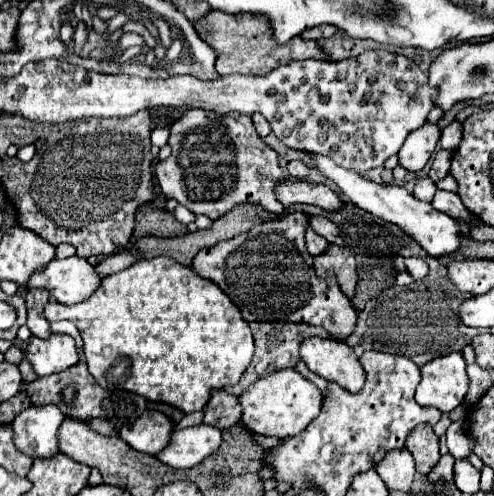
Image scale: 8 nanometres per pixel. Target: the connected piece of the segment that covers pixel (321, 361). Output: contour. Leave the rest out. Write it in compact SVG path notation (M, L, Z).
M311 336L301 344L301 358L311 372L329 382L337 382L349 392L363 388L365 370L347 342Z

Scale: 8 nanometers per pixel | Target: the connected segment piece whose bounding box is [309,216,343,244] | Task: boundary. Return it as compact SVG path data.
M309 216L309 226L321 234L323 238L327 238L331 244L343 244L341 236L339 236L339 228L329 220L329 218L323 218L323 216Z

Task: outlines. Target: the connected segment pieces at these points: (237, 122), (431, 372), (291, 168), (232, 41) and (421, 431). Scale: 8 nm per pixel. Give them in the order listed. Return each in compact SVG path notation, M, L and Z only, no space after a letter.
M189 110L181 118L177 118L171 126L169 146L173 148L171 156L163 162L155 164L157 182L169 200L177 200L181 206L189 208L193 214L205 214L209 218L219 218L237 204L253 202L261 204L269 212L283 212L285 208L273 194L273 186L283 180L283 170L277 162L277 152L273 148L263 148L263 140L257 136L253 120L243 114L215 114L207 110Z
M451 352L439 360L431 360L421 368L421 382L415 400L421 406L435 406L441 412L451 412L463 402L469 378L461 352Z
M289 162L289 164L287 164L287 174L289 174L291 178L303 180L309 172L311 172L311 168L309 168L307 164L303 164L303 162Z
M219 10L207 12L203 18L193 22L197 34L217 52L217 72L221 76L225 74L255 74L263 76L281 64L287 64L289 60L307 60L307 58L317 58L317 60L327 60L327 56L319 50L315 40L303 40L301 36L295 36L287 44L277 44L271 38L271 26L267 18L263 16L243 16L243 14L227 14Z
M419 424L407 438L407 450L413 454L417 472L427 474L439 460L439 438L429 424Z

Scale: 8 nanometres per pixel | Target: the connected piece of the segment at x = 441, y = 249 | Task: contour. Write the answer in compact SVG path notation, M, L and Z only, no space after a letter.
M309 154L309 156L313 158L313 168L319 170L325 178L333 180L347 194L347 198L353 204L357 204L359 208L363 208L363 210L379 216L385 222L401 226L407 234L411 234L415 238L415 242L419 242L429 252L429 256L437 258L437 256L443 256L443 254L453 254L459 248L461 226L451 216L447 216L443 212L431 208L431 204L417 200L403 186L377 184L377 182L371 182L371 180L363 178L359 172L355 174L355 172L351 172L347 168L337 166L333 160L327 160L325 156L313 156L313 154Z

